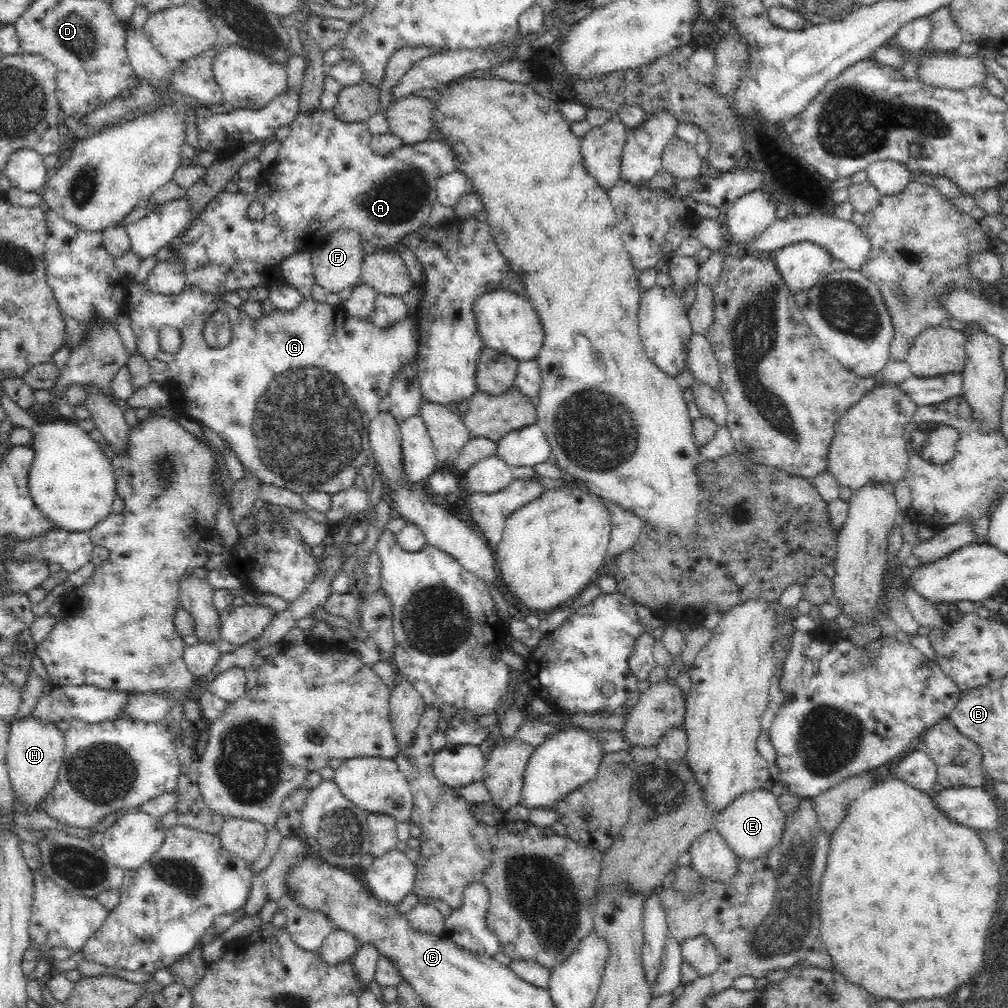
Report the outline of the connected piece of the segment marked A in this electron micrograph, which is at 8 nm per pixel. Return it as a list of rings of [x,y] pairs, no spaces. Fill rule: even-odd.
[[[316,108],[316,112],[312,114],[303,114],[299,112],[296,116],[296,120],[290,124],[290,135],[286,137],[282,143],[282,148],[278,152],[276,162],[269,168],[262,172],[260,179],[258,180],[258,188],[255,193],[243,193],[242,191],[227,192],[222,190],[219,192],[201,212],[200,218],[196,220],[196,224],[192,228],[188,228],[188,232],[185,232],[182,236],[181,247],[179,250],[179,259],[182,261],[182,265],[185,268],[185,275],[187,276],[188,285],[196,285],[200,290],[204,292],[211,292],[213,296],[222,297],[226,292],[240,292],[241,289],[249,291],[251,288],[266,284],[267,288],[270,288],[272,282],[278,282],[280,276],[280,266],[283,260],[294,252],[306,251],[311,252],[316,249],[319,243],[323,242],[325,238],[332,235],[336,230],[348,229],[354,230],[360,233],[360,237],[364,241],[372,242],[374,246],[377,246],[378,250],[386,250],[394,252],[396,249],[396,243],[412,232],[416,232],[422,226],[427,225],[428,218],[432,206],[437,203],[437,182],[441,176],[450,174],[456,169],[456,154],[454,149],[450,145],[444,143],[441,139],[432,140],[426,139],[422,142],[418,142],[410,145],[403,145],[401,148],[392,150],[390,154],[386,156],[380,156],[375,154],[370,148],[371,134],[366,130],[368,124],[366,123],[346,123],[340,118],[336,117],[333,111],[325,110],[324,108]],[[253,200],[259,200],[262,203],[264,212],[266,215],[262,220],[250,220],[248,217],[248,205]]]

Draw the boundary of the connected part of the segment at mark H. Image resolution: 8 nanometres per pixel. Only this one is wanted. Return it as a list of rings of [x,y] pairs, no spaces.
[[[32,714],[10,722],[6,746],[8,778],[15,796],[32,810],[37,810],[40,800],[44,800],[48,790],[54,788],[64,753],[65,733],[56,727],[56,722],[46,722],[32,717]]]

